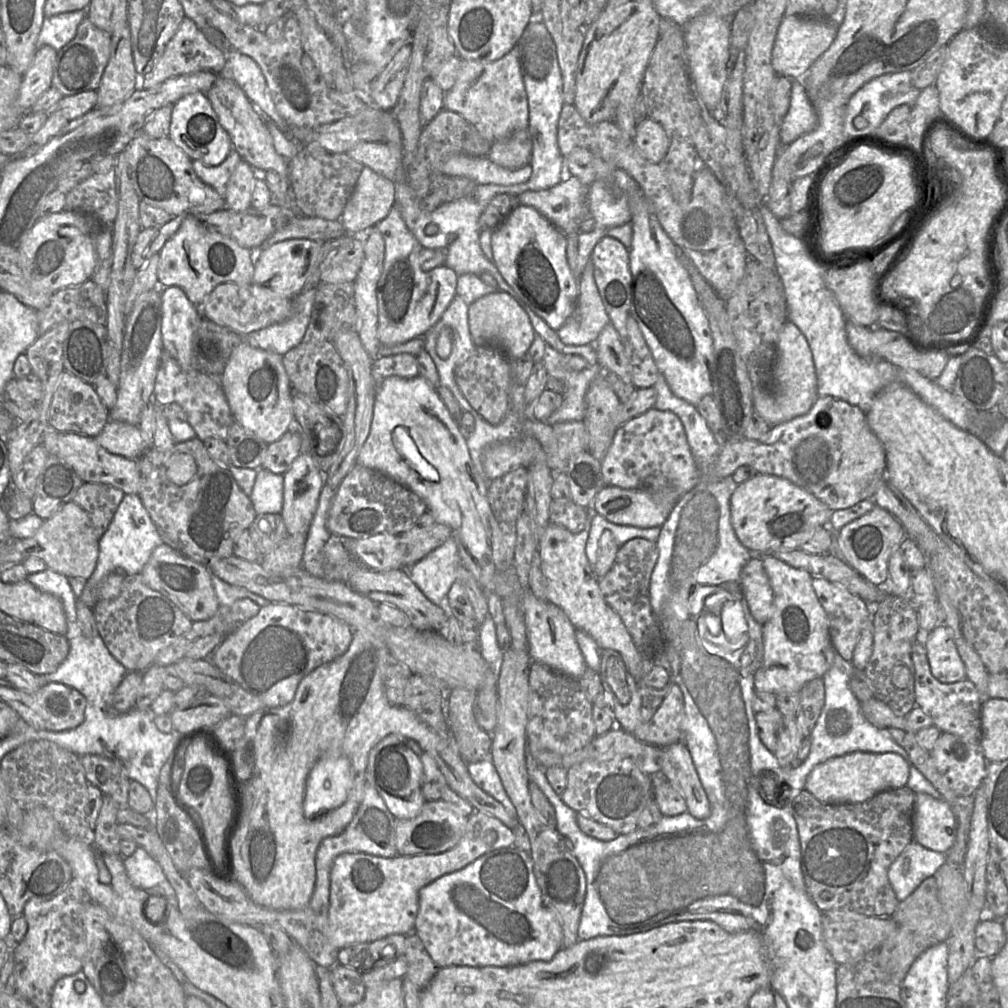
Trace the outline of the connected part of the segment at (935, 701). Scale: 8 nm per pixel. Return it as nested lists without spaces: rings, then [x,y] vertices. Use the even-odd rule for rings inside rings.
[[[917,640],[910,652],[916,706],[932,719],[932,726],[941,732],[951,733],[979,744],[981,729],[981,710],[986,697],[967,679],[953,683],[942,683],[931,673],[926,650]]]

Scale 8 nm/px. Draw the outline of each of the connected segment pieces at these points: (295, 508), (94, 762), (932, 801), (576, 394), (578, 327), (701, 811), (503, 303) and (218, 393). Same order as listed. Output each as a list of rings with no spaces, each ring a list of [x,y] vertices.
[[[306,452],[283,474],[283,506],[280,515],[288,535],[305,534],[316,512],[326,476]]]
[[[87,754],[78,755],[90,785],[97,787],[104,796],[111,797],[121,808],[127,807],[129,782],[121,768],[111,759]]]
[[[916,794],[912,826],[913,841],[929,850],[947,853],[956,841],[957,818],[941,798]]]
[[[547,346],[543,366],[548,373],[547,389],[563,395],[562,405],[550,416],[547,423],[582,420],[585,414],[585,394],[599,367],[573,371],[566,367],[564,355]]]
[[[589,260],[584,273],[579,277],[576,306],[564,325],[557,330],[561,341],[569,345],[594,344],[602,330],[610,322],[594,278],[595,267]]]
[[[682,742],[662,747],[662,771],[683,795],[687,812],[704,820],[711,813],[711,805],[701,784],[691,754]]]
[[[503,291],[487,294],[470,305],[469,326],[476,345],[495,347],[509,361],[527,355],[537,336],[524,308],[511,295]]]
[[[168,353],[161,356],[152,398],[157,405],[179,404],[186,413],[186,421],[200,440],[225,440],[229,428],[235,422],[218,379],[206,373],[182,369]]]

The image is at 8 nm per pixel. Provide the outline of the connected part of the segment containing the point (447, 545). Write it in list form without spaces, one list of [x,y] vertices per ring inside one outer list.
[[[450,537],[407,571],[425,597],[438,606],[457,581],[458,565],[458,546]]]

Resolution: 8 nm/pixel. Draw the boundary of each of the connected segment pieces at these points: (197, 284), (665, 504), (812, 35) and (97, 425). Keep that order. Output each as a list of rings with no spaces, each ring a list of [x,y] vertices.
[[[187,216],[158,254],[158,285],[181,288],[195,305],[201,304],[221,283],[251,284],[256,262],[252,249],[242,247],[236,241],[205,226],[202,216]]]
[[[617,486],[604,487],[594,498],[591,508],[607,521],[639,528],[661,527],[677,501],[677,493],[656,492],[644,488],[624,489]]]
[[[787,15],[782,19],[776,33],[771,63],[778,75],[790,79],[803,79],[814,62],[832,45],[838,26],[830,19]]]
[[[63,371],[59,376],[49,408],[48,425],[61,432],[72,432],[87,437],[98,435],[109,420],[109,411],[103,405],[94,386],[77,376]]]

